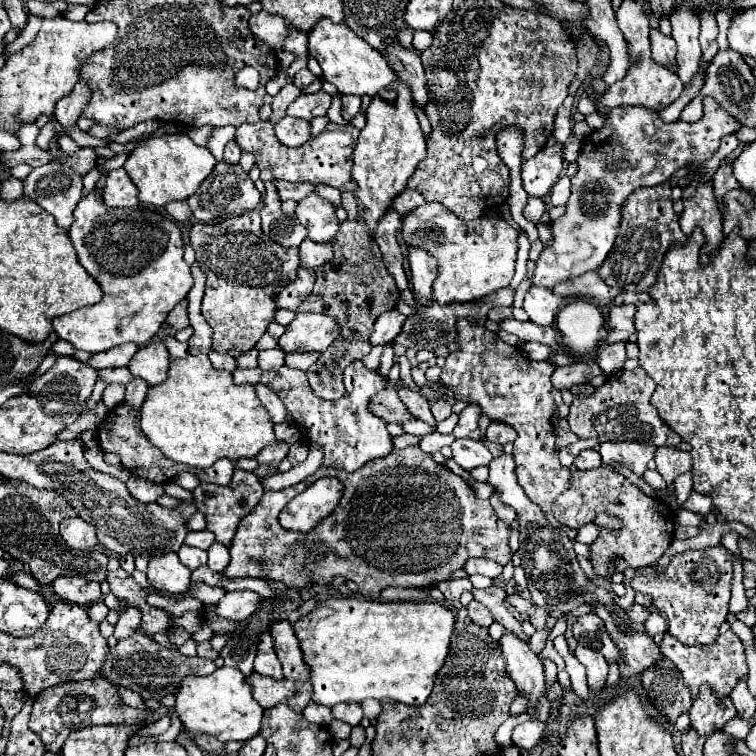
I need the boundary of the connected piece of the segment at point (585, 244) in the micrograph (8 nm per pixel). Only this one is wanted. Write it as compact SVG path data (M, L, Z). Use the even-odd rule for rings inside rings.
M704 97L704 117L698 123L684 123L684 121L666 123L658 117L658 111L650 111L646 107L608 109L604 113L604 119L606 119L604 127L590 133L582 143L582 149L578 155L578 173L574 177L570 177L572 195L566 203L566 213L560 219L550 221L552 243L548 247L544 247L544 251L540 253L536 267L534 267L532 281L538 287L554 287L562 279L572 279L586 271L598 269L614 245L614 239L616 239L618 227L620 227L620 219L622 219L620 217L622 205L632 195L634 189L644 187L644 185L664 183L670 179L670 175L676 169L686 167L694 161L710 159L718 151L720 139L724 135L736 133L742 127L742 123L736 121L728 111L724 111L712 97Z

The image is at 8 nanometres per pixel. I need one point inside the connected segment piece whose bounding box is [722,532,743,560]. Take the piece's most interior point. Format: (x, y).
(729, 541)

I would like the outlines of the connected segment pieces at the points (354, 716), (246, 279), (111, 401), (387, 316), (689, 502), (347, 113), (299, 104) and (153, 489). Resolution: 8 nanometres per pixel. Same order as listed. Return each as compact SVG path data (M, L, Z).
M338 703L332 707L332 715L334 715L334 719L340 719L352 727L360 725L360 721L364 717L362 707L358 703Z
M258 209L242 213L242 215L236 215L236 217L230 217L230 219L222 221L222 223L194 223L190 227L190 245L196 251L196 261L198 261L200 269L202 269L202 273L206 275L206 295L204 295L204 301L202 301L202 315L208 321L208 325L212 327L212 331L214 331L214 335L212 335L212 351L216 351L216 353L230 353L230 355L238 357L238 355L250 351L258 343L258 339L266 333L266 327L274 321L274 311L276 311L274 299L278 297L278 291L282 291L282 287L286 287L288 283L292 283L296 279L296 271L300 267L298 247L280 247L268 235L264 235L262 229L260 229L260 213L258 213Z
M116 383L108 385L106 391L104 391L104 395L102 395L102 403L108 409L114 409L114 407L122 405L124 403L124 385L116 385Z
M390 309L378 317L378 323L374 323L374 333L370 337L372 345L386 345L392 343L400 333L402 325L406 321L406 315L402 315L398 309Z
M692 491L690 497L684 503L684 509L694 511L694 513L700 513L700 515L708 515L710 509L712 509L712 499L708 495L702 495L702 493Z
M342 95L342 103L344 103L344 107L342 107L344 119L346 119L346 121L352 121L354 115L360 111L362 99L358 99L358 97L354 97L354 95Z
M324 91L312 93L312 95L300 95L290 107L288 107L288 115L296 117L296 119L304 119L304 121L312 121L314 117L322 117L326 115L328 107L330 107L330 95Z
M132 475L126 483L130 495L138 501L138 503L154 503L160 495L162 495L162 485L150 483L148 479L138 479L136 475Z

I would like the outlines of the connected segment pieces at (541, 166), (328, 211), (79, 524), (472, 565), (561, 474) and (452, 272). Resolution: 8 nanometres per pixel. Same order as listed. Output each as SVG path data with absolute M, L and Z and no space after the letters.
M562 145L544 147L538 155L522 161L522 181L530 197L546 197L562 173Z
M316 191L298 201L296 217L308 229L308 237L318 243L332 243L332 237L340 227L340 221L334 215L334 205L328 199L322 199Z
M80 517L74 519L64 519L60 523L60 535L64 537L64 541L78 551L88 551L98 547L98 537L96 537L96 529L82 521Z
M470 559L470 561L464 565L464 571L466 571L468 575L486 575L486 577L490 577L490 579L496 579L496 577L500 577L500 573L502 573L502 565L490 561L490 559Z
M458 319L456 343L458 351L448 355L440 383L452 389L456 401L478 403L490 421L502 421L516 429L518 439L514 441L514 461L518 483L546 517L554 517L552 505L556 497L570 487L570 469L560 465L554 447L554 397L550 391L550 377L556 367L548 361L536 363L526 359L518 347L506 345L498 333L492 333L470 319Z
M426 203L418 207L418 211L406 215L402 219L402 239L406 245L422 247L428 253L432 253L438 261L438 277L433 283L432 299L436 303L468 303L474 299L482 299L502 287L508 287L514 277L514 261L516 261L516 249L518 249L518 233L502 219L494 217L482 217L478 223L462 223L456 215L450 215L446 207L438 203Z

